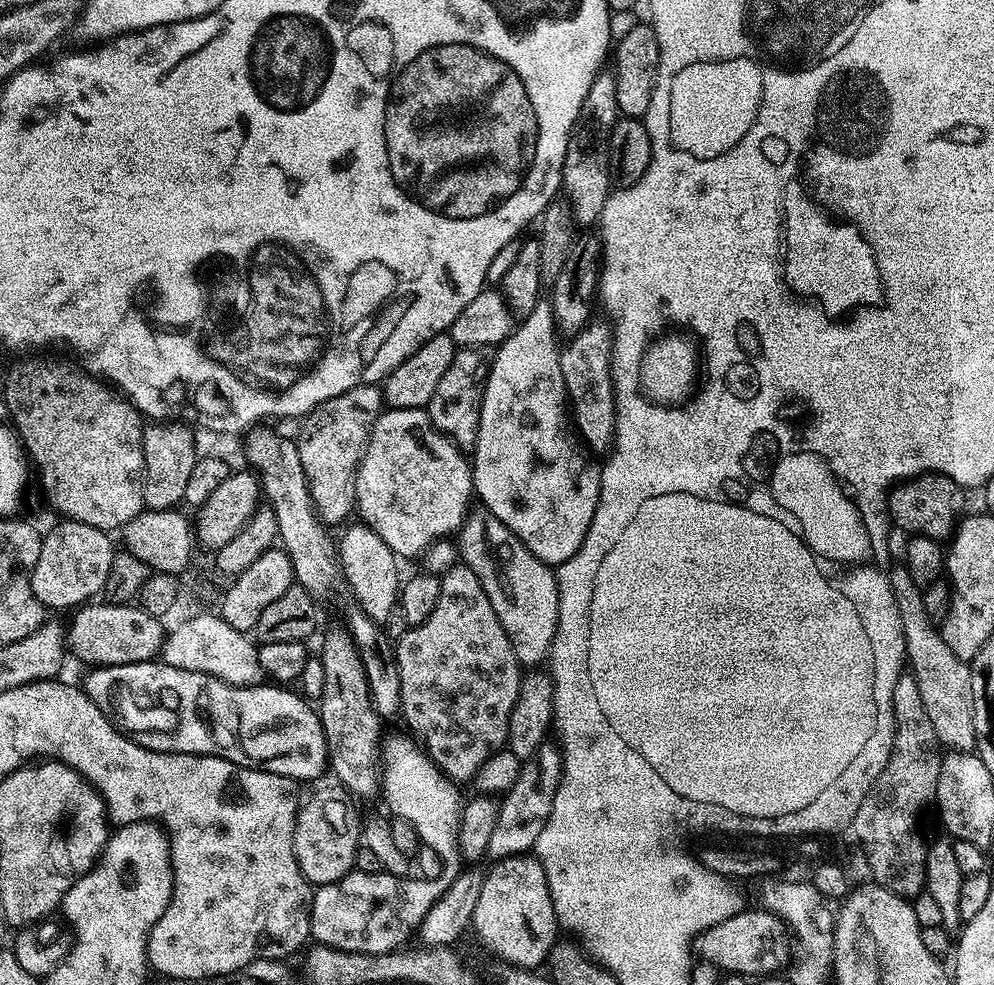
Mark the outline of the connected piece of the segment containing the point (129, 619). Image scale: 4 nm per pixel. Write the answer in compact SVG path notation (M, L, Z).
M89 602L75 613L76 616L66 630L66 640L70 652L80 660L85 660L88 666L103 666L106 664L137 664L147 660L156 660L161 655L166 628L163 628L161 617L151 616L139 606L132 604L109 604L107 602Z

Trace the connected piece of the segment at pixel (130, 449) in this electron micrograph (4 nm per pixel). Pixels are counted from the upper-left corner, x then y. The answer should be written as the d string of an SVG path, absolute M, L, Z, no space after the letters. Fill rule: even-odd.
M41 365L16 367L15 371L7 371L4 378L2 392L8 395L8 403L27 435L28 444L31 444L27 455L40 466L44 492L49 502L61 512L61 517L112 534L115 528L116 531L122 530L130 518L145 511L144 428L140 424L142 414L131 400L95 375L51 372L42 370ZM24 376L28 379L29 404L24 404Z

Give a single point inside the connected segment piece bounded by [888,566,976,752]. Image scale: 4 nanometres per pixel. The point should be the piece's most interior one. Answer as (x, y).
(945, 681)

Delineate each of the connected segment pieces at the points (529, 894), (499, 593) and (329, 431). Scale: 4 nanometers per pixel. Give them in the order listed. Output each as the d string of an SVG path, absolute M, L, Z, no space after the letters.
M532 854L507 856L505 860L495 861L487 869L482 882L482 895L478 897L478 906L474 906L474 918L472 919L471 931L497 956L505 960L506 965L513 969L539 969L539 964L549 959L552 949L558 943L558 925L554 906L550 898L550 890L546 882L546 874L542 870L539 860Z
M476 506L464 518L458 533L459 559L482 582L502 630L510 638L516 659L524 666L540 666L549 659L558 626L558 582L555 571L543 564L494 514Z
M360 384L312 408L301 421L296 445L307 476L316 515L326 526L342 521L355 507L356 470L364 455L376 417L383 409L383 393L377 385Z

